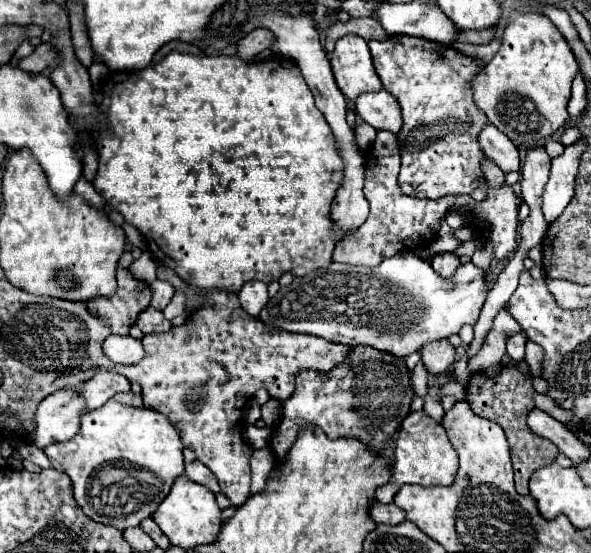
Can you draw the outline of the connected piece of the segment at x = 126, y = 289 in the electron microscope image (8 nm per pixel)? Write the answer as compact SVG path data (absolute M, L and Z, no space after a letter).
M117 269L117 291L111 297L97 297L87 301L87 309L111 325L111 333L129 335L129 327L139 313L149 307L151 289L145 281L133 277L129 269Z

